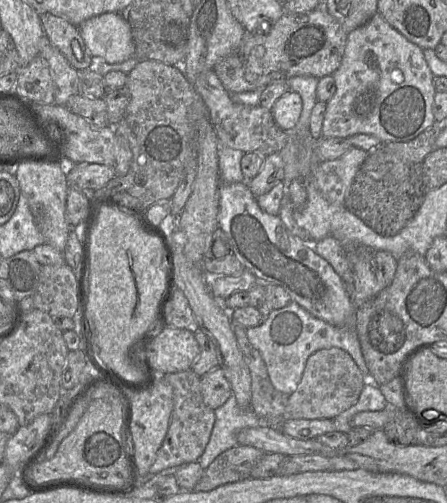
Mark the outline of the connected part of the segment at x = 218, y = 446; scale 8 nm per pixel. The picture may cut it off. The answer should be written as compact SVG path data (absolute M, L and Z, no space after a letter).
M232 393L229 399L219 408L214 410L215 423L210 440L198 459L205 470L220 454L237 445L237 434L250 427L269 426L268 422L249 409L241 408L235 395Z

